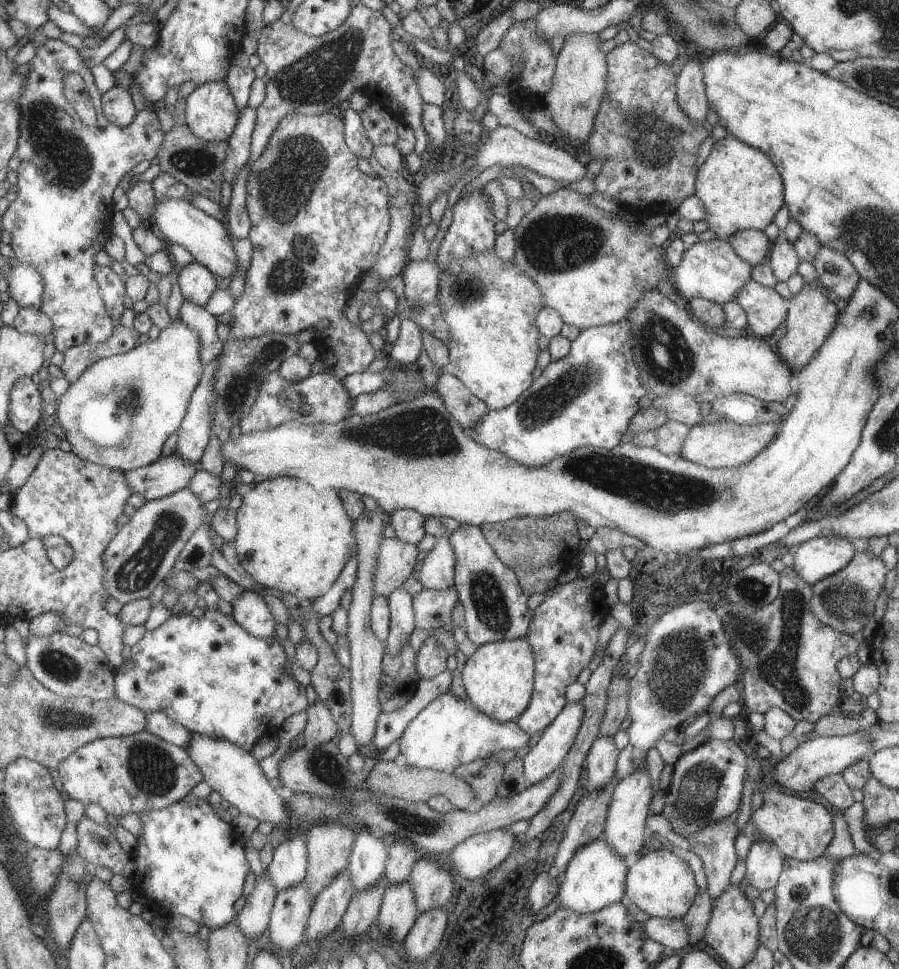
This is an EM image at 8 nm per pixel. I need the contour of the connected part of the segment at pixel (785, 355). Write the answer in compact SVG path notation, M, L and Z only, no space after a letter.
M803 283L800 290L792 294L788 300L786 314L785 335L777 341L777 350L780 357L790 368L801 368L809 362L810 358L820 348L821 343L827 338L834 322L837 320L838 311L833 302L830 302L819 285Z

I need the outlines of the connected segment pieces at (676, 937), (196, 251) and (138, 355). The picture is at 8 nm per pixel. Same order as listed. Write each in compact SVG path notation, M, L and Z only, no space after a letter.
M649 917L642 927L651 940L667 948L669 952L677 952L690 944L690 936L681 917Z
M165 199L164 201L158 202L154 205L154 214L150 219L150 223L154 223L155 231L164 240L171 244L178 244L189 251L189 254L193 256L194 260L199 264L202 264L213 276L220 281L220 283L226 283L235 274L237 274L237 261L235 259L235 252L231 245L231 236L228 233L225 224L222 224L214 218L204 214L197 208L194 208L189 201L186 200L173 200Z
M176 318L155 340L148 339L126 353L102 358L89 365L61 396L57 396L55 406L50 410L57 416L71 452L81 460L122 473L147 466L161 457L163 442L180 427L190 394L201 378L203 366L199 360L199 345L196 334Z

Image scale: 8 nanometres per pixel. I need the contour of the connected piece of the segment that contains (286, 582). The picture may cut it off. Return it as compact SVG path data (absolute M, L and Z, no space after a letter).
M295 477L268 478L241 496L241 505L235 516L237 532L231 543L243 571L259 586L276 594L289 593L307 600L323 596L352 555L353 523L335 489L316 490L308 482Z

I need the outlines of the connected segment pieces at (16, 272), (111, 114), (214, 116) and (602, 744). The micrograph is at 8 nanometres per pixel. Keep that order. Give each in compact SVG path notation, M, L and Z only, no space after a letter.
M21 263L10 266L11 272L7 274L7 291L9 296L17 302L20 307L33 307L38 309L40 307L42 295L42 280L41 275L33 270L32 266L22 265Z
M113 85L109 90L100 93L100 101L105 118L118 127L127 126L136 114L126 88Z
M223 78L197 85L185 98L186 125L209 142L227 141L238 119L238 108Z
M597 734L586 754L584 769L588 778L584 784L585 792L606 787L606 782L615 773L617 757L618 748L613 737Z

